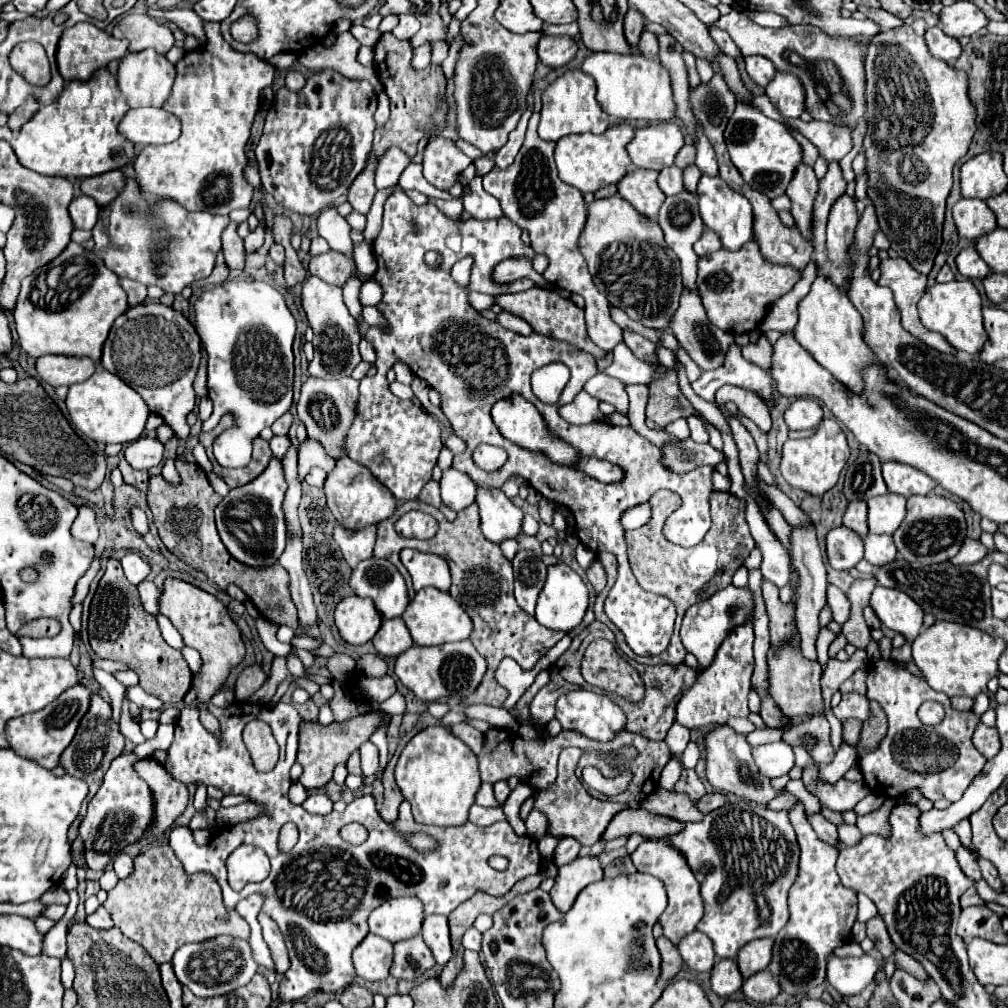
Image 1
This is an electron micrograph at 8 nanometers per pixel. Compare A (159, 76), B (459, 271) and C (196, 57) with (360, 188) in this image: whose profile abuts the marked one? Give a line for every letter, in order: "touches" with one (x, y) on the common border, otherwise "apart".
A: apart
B: apart
C: apart

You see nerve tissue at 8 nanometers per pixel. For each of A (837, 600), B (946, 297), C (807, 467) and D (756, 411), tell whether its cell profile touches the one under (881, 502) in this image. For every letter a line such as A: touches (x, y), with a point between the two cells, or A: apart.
A: apart
B: apart
C: apart
D: apart

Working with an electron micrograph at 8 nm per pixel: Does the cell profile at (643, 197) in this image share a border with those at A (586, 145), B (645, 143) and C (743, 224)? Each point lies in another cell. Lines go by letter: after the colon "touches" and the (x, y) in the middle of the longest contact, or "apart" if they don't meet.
A: touches (625, 175)
B: touches (646, 168)
C: apart

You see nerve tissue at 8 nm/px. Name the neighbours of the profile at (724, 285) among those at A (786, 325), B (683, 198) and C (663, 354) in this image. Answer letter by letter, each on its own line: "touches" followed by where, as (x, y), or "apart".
A: touches (788, 291)
B: touches (697, 274)
C: apart

